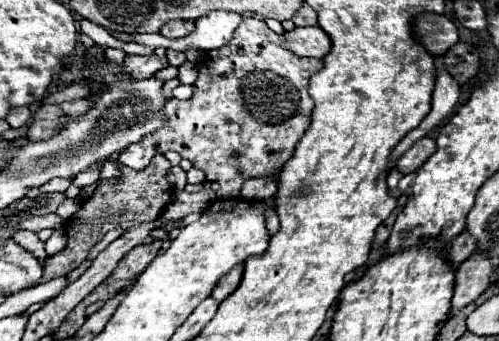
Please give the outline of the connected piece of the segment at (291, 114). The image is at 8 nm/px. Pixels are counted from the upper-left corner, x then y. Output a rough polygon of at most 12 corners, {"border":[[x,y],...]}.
{"border":[[245,17],[119,163],[177,151],[239,199],[293,157],[321,59]]}

